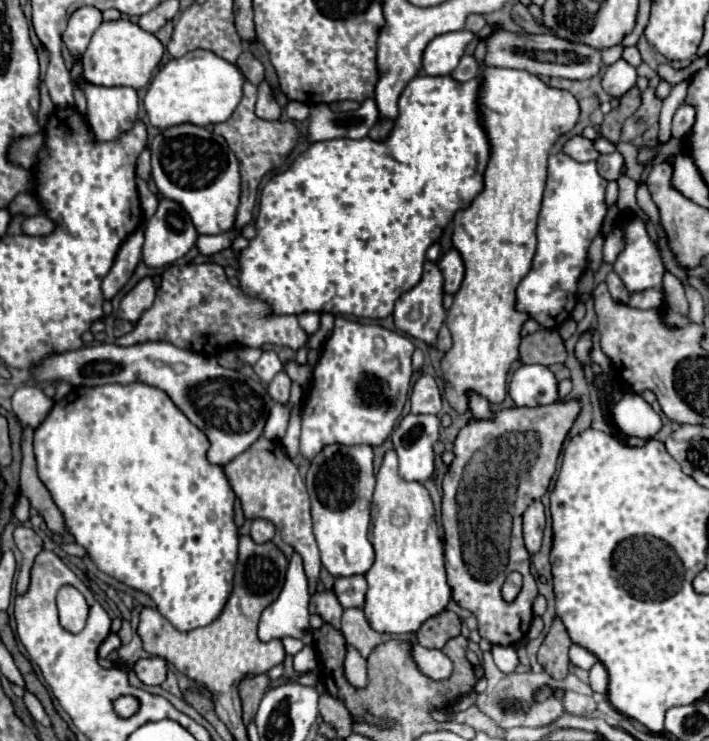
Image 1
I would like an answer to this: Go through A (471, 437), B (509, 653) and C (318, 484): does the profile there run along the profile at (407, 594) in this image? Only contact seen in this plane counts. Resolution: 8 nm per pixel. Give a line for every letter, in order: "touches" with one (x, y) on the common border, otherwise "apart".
A: touches (445, 569)
B: apart
C: touches (371, 504)

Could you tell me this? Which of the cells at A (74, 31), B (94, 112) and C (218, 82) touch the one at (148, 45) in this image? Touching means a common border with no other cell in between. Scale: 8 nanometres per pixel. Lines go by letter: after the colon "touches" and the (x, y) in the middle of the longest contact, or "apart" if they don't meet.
A: touches (90, 39)
B: touches (112, 85)
C: touches (153, 74)

